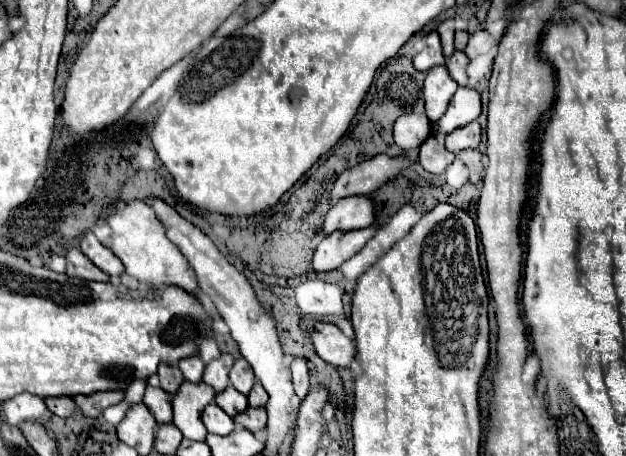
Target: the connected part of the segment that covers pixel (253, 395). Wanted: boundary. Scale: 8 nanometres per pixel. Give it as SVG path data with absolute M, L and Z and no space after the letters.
M259 382L251 388L247 400L249 400L249 406L265 406L267 404L267 392L263 390L263 386Z

